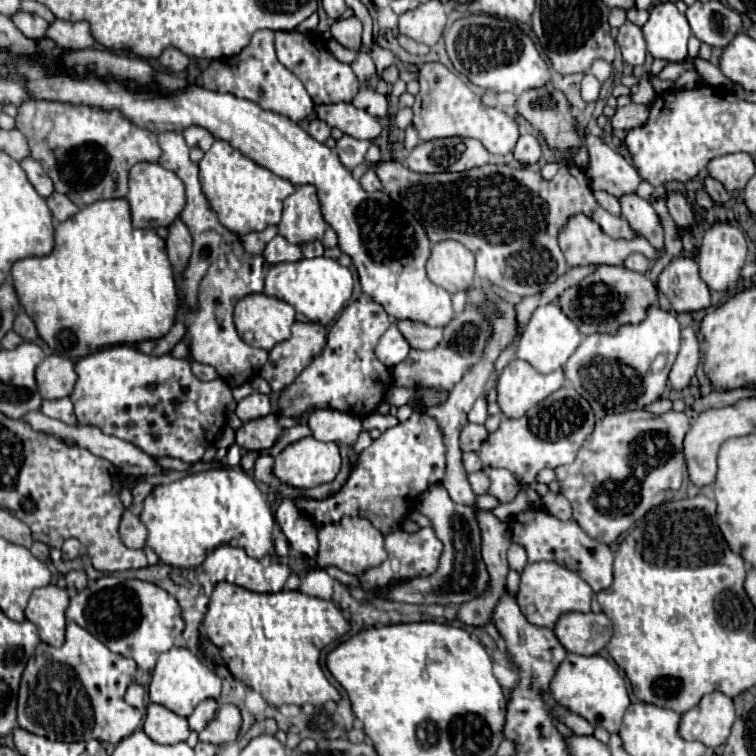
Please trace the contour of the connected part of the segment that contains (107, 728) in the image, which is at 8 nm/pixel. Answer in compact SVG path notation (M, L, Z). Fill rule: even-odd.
M75 622L67 624L67 638L61 648L37 644L21 678L17 700L17 724L37 736L61 742L97 738L117 744L143 724L137 708L123 700L127 686L135 680L135 660L111 652ZM89 702L93 716L89 716Z

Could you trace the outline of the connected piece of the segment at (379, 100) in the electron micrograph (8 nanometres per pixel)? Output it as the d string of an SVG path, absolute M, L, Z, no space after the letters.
M361 86L359 88L359 94L353 98L353 104L355 104L355 108L365 110L365 112L369 112L375 118L383 118L387 114L387 108L389 108L387 96L377 94L369 86Z

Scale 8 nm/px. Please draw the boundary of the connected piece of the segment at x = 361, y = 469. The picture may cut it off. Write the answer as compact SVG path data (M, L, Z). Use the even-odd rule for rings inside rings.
M413 412L407 422L385 430L369 448L365 448L347 482L337 494L325 500L295 500L297 508L311 516L315 526L338 522L347 516L361 516L371 520L383 534L399 530L409 514L407 494L423 494L431 484L439 484L445 474L445 444L443 430L425 412ZM393 502L393 508L391 508Z

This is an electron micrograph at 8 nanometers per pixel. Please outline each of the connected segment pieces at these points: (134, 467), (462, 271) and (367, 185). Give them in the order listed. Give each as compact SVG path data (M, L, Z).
M39 410L31 412L31 416L23 416L23 422L31 424L31 428L35 428L35 432L51 432L51 436L59 436L59 440L63 440L65 444L75 444L75 446L87 448L95 456L103 456L105 460L111 460L123 474L131 474L131 476L139 476L139 474L153 476L153 474L163 472L163 468L159 468L157 462L151 456L147 456L145 452L141 452L139 448L135 448L131 442L119 440L115 436L107 436L107 434L103 434L95 426L81 426L81 424L69 426L69 424L63 424L61 420L51 420L49 416L43 416L43 412L39 412Z
M457 240L437 242L427 260L427 276L451 294L467 290L475 278L475 256Z
M369 168L369 170L363 174L361 186L363 186L367 192L375 192L375 190L381 190L381 188L383 188L383 186L381 186L381 180L379 180L379 176L375 174L373 168Z

